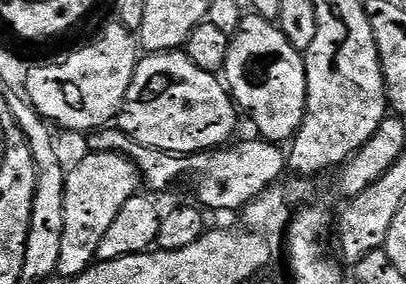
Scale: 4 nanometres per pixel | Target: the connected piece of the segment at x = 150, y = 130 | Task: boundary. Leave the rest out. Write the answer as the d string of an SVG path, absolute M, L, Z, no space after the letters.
M160 51L144 54L136 63L133 81L125 93L123 109L117 116L117 127L143 147L190 157L230 144L234 140L231 138L235 135L235 126L238 125L239 119L241 120L241 115L230 90L224 86L218 74L197 69L197 65L193 65L193 61L185 53Z

